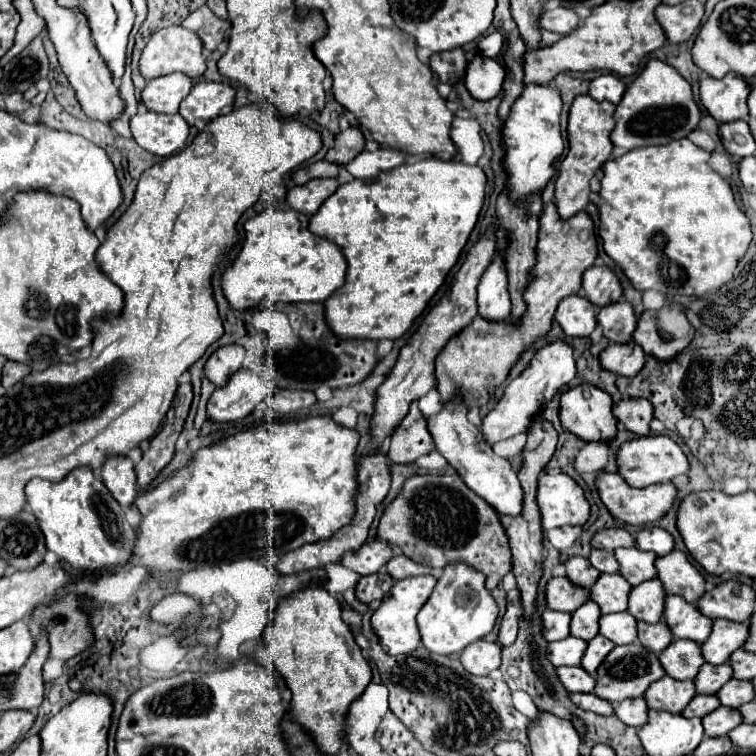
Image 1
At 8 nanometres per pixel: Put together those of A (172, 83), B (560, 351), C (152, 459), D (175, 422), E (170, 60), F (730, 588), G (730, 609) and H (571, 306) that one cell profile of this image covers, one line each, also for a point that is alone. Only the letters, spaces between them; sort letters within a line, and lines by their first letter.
A
B
C D
E
F G
H

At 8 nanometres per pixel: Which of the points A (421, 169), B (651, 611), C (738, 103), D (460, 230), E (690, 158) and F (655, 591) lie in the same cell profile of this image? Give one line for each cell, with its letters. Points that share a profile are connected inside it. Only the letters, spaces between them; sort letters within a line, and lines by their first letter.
A D
B F
C
E

